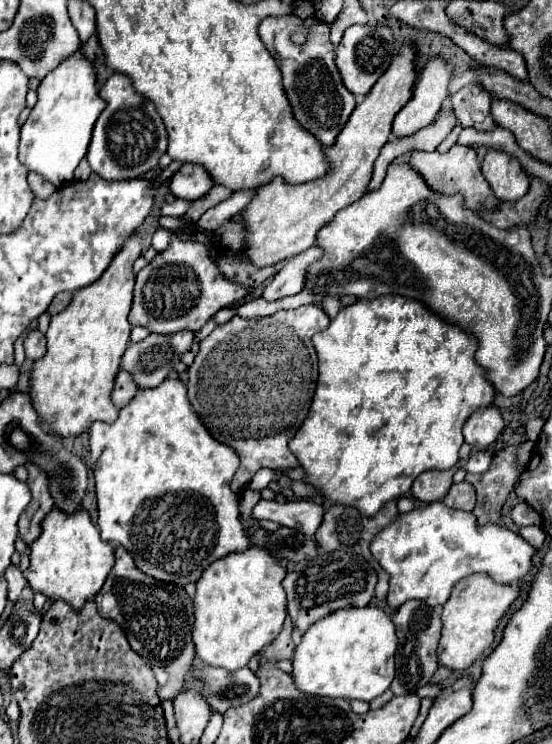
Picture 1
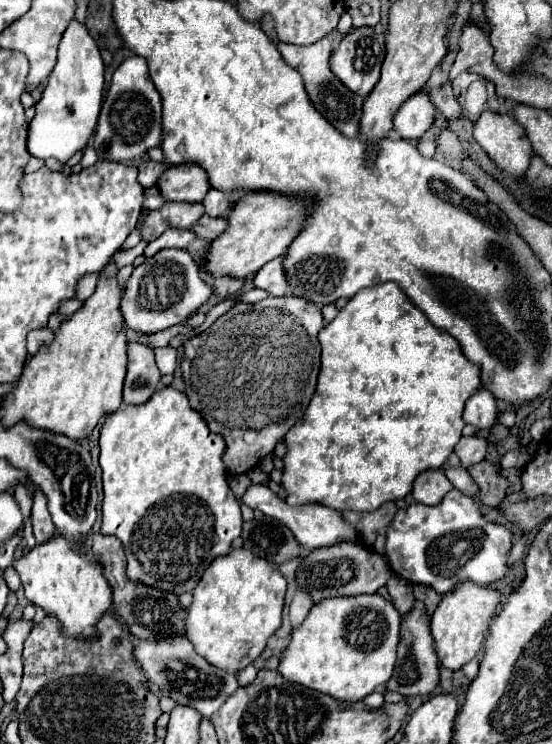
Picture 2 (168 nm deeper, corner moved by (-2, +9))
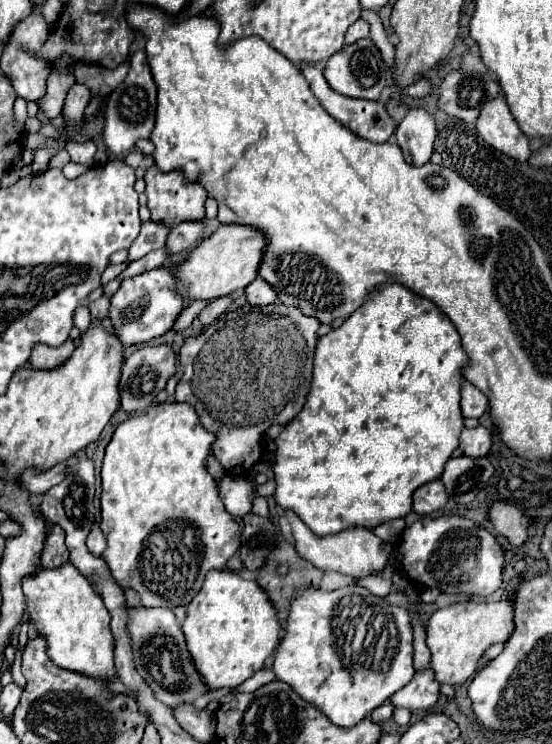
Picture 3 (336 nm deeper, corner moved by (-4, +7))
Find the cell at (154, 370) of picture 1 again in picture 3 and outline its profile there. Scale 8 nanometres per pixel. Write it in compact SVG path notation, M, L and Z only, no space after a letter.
M229 295L229 297L219 297L219 299L211 301L211 303L199 313L199 321L201 321L203 325L211 325L215 319L219 319L223 313L227 313L231 305L233 305L233 295Z

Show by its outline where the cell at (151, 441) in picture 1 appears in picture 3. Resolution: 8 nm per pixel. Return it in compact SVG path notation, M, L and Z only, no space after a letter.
M161 403L151 407L145 415L133 415L127 421L123 421L115 433L111 443L105 449L105 459L103 459L103 469L101 469L101 531L107 537L107 549L101 553L101 559L107 563L107 569L113 577L113 581L121 587L121 589L133 589L139 597L143 607L169 607L175 609L179 605L187 605L197 591L203 585L205 573L209 569L225 569L227 561L235 555L235 551L239 549L239 537L241 537L241 519L233 517L225 505L219 499L219 491L215 485L215 479L207 473L205 469L205 459L211 455L211 445L215 441L215 435L205 431L205 427L199 423L199 417L193 409L193 405L189 403Z

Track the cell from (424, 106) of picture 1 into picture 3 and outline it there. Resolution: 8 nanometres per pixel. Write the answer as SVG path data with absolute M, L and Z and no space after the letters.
M409 109L395 129L397 145L401 147L409 165L421 167L433 155L435 119L425 109Z

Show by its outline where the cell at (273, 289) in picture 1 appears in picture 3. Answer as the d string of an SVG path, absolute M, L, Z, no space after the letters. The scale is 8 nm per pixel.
M255 279L251 285L247 285L245 295L247 295L247 303L249 303L251 307L271 305L271 303L277 301L277 293L275 293L273 287L267 285L263 279Z

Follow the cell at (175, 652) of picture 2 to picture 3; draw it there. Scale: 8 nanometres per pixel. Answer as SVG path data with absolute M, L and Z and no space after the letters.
M127 607L127 631L131 637L131 651L135 657L135 669L145 679L145 683L155 691L155 697L169 705L171 709L177 703L193 703L197 697L215 693L207 691L203 685L199 673L195 671L195 665L191 661L191 655L187 651L183 631L179 623L175 621L175 615L171 609L133 609Z

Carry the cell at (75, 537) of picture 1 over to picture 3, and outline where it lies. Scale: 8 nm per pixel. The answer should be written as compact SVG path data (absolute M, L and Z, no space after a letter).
M71 563L59 569L41 569L37 575L23 581L23 593L27 597L31 623L35 631L47 639L49 659L55 665L101 681L113 681L117 677L113 667L115 639L109 627L109 611L91 583Z

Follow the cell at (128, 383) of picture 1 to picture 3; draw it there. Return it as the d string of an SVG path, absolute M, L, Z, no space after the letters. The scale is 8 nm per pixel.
M153 345L153 347L141 347L133 351L123 365L121 379L119 379L119 401L121 409L127 413L145 411L151 407L155 395L165 389L169 377L175 375L175 351L169 345Z

